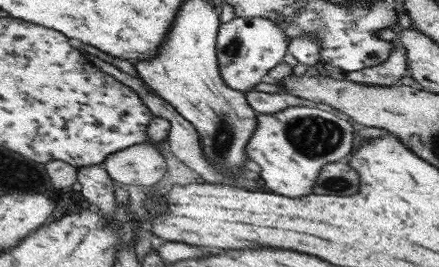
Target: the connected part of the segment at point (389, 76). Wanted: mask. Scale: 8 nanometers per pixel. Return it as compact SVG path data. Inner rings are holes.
M401 41L391 42L393 42L393 51L385 63L367 70L346 72L345 79L361 85L373 85L373 87L375 85L387 85L387 87L399 85L401 79L408 76L406 49L401 45Z

